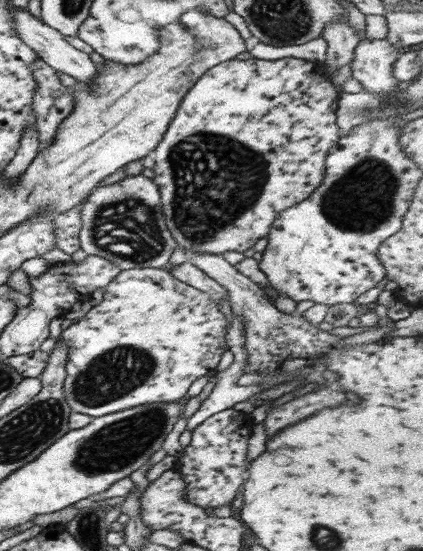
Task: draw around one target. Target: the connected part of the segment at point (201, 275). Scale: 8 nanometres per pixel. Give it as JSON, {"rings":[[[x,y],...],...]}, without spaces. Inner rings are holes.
{"rings":[[[188,260],[182,264],[178,264],[178,266],[172,266],[172,268],[167,268],[166,265],[162,269],[168,271],[176,280],[202,292],[207,292],[218,304],[222,298],[227,298],[227,290],[223,286],[220,286],[218,282],[212,280],[205,272],[198,270]]]}

